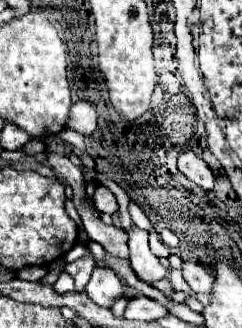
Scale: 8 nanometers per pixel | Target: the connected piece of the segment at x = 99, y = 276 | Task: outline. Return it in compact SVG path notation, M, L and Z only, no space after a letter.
M95 267L91 279L89 279L87 287L85 287L85 293L99 307L111 309L113 301L119 299L119 297L123 297L125 287L123 287L121 279L115 275L113 269L109 269L109 267L99 269L99 267Z

